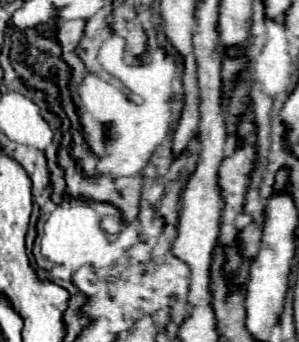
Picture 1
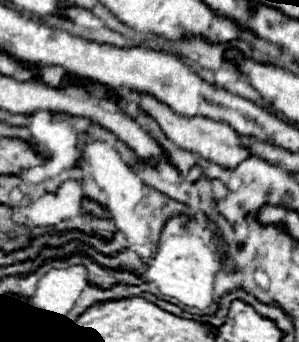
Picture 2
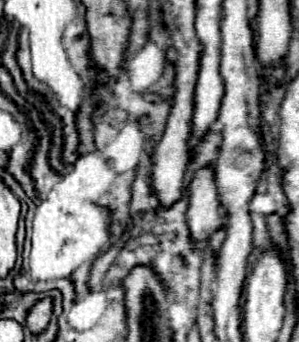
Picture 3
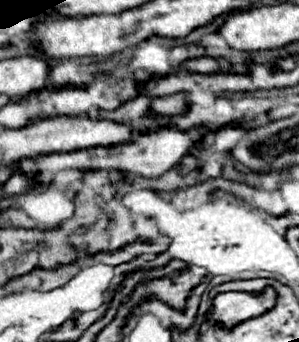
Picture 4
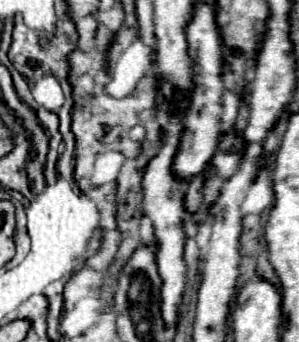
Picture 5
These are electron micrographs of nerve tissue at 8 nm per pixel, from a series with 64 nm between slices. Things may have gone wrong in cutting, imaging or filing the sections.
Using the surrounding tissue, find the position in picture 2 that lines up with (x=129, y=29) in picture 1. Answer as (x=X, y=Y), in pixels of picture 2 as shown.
(x=7, y=146)

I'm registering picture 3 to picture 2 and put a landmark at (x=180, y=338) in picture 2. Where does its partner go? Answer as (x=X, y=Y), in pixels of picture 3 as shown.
(x=0, y=253)

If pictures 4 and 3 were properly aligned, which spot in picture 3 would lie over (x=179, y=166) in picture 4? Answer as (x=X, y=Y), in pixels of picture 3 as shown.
(x=144, y=202)

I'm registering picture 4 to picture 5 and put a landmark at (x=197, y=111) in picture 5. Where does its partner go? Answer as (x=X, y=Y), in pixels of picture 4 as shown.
(x=78, y=141)

